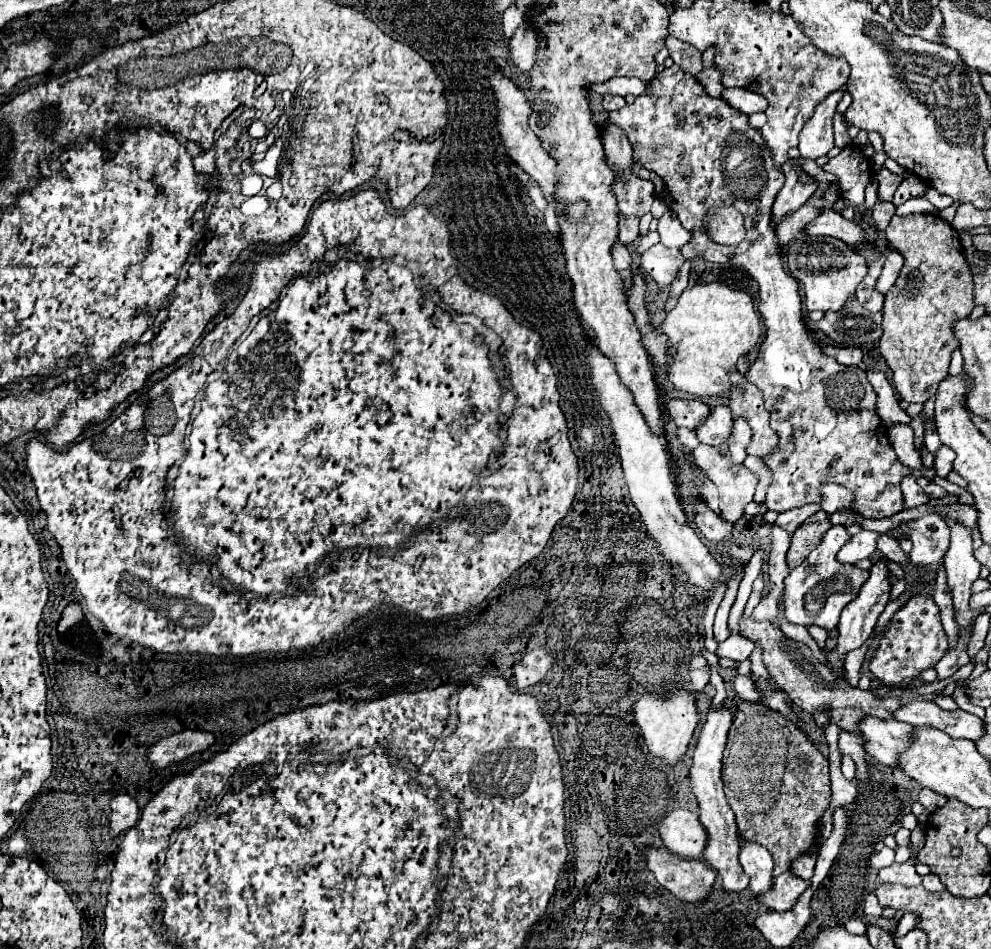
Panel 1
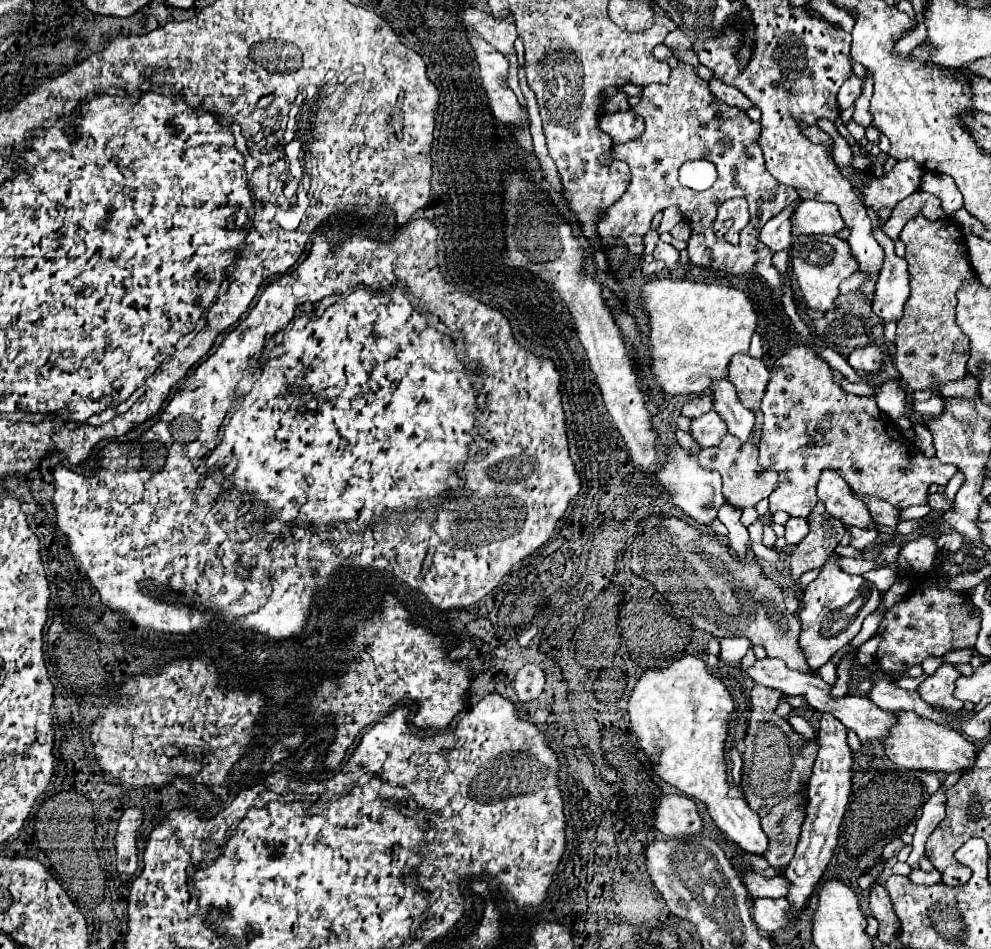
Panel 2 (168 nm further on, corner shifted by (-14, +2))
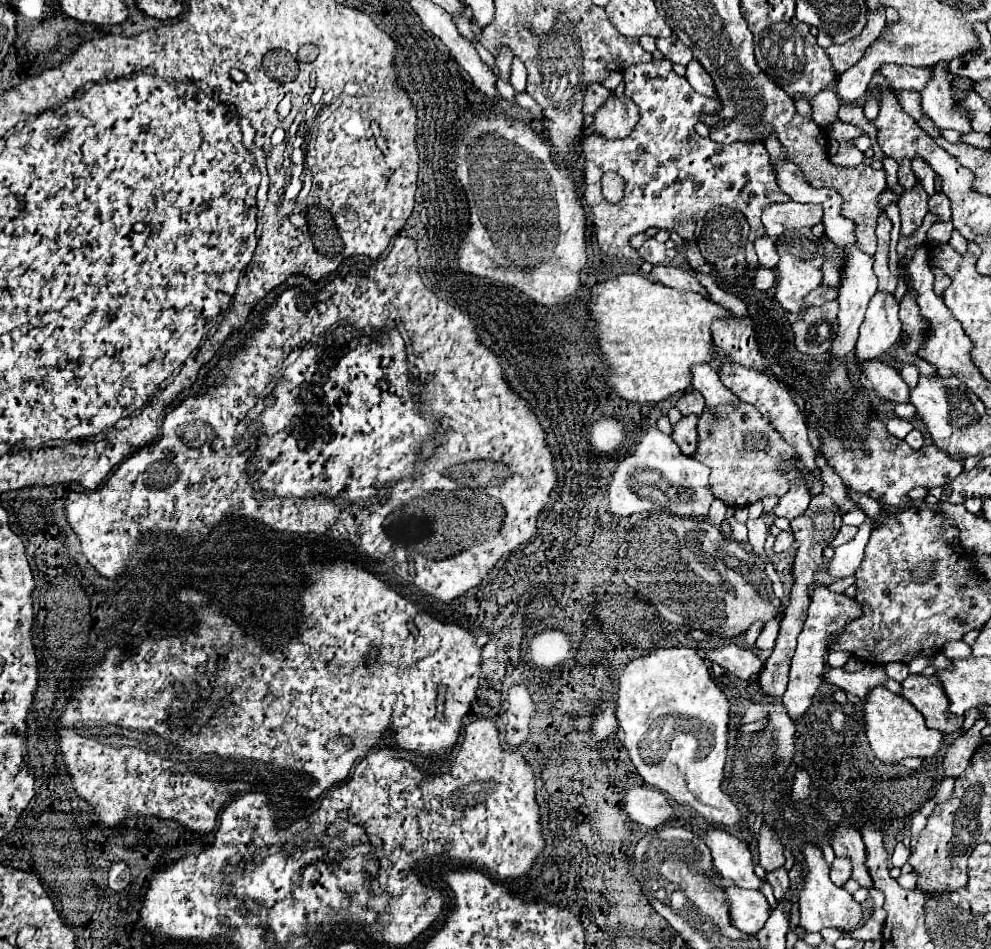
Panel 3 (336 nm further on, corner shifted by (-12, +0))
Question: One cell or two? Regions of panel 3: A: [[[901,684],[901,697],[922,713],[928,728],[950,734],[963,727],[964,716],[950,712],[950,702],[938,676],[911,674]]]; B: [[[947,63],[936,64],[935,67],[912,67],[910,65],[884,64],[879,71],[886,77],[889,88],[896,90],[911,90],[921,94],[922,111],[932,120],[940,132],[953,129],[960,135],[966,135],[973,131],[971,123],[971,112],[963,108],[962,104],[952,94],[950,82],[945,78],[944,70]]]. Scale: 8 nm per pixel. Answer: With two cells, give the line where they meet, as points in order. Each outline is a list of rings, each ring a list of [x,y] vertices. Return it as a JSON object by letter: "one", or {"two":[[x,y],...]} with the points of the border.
{"A":"one","B":{"two":[[934,67],[934,77],[920,91],[921,93]]}}

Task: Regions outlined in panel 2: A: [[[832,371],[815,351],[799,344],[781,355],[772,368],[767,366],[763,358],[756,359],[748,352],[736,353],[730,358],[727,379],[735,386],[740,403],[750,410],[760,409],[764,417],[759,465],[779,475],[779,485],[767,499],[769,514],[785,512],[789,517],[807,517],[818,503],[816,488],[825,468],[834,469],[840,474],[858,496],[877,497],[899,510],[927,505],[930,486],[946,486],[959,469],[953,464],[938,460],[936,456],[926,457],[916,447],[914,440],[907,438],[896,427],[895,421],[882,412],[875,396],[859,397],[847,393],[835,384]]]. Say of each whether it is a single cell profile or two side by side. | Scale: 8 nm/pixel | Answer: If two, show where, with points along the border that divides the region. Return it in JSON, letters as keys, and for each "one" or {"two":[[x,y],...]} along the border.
{"A":{"two":[[771,368],[770,377],[762,393],[759,408]]}}

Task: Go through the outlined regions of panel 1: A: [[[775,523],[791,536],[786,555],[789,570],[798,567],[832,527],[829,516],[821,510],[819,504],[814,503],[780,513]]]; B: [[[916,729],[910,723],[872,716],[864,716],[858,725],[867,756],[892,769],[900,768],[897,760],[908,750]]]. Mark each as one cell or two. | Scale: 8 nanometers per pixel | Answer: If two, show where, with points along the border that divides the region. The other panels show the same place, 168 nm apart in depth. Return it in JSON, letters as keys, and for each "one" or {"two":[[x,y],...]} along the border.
{"A":{"two":[[820,510],[808,516],[793,531],[792,535]]},"B":"one"}

